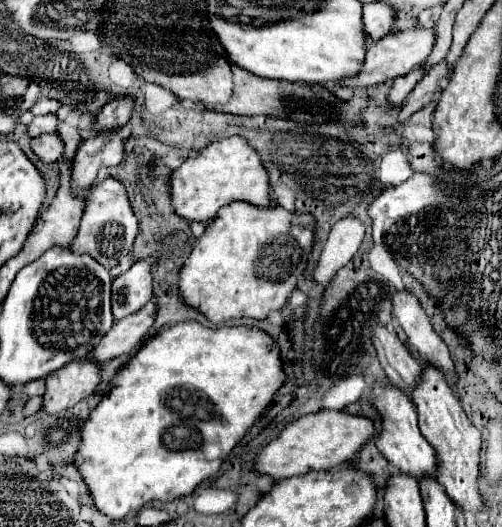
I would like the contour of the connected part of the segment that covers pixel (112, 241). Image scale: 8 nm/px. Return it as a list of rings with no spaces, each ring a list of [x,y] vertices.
[[[108,177],[104,183],[92,185],[86,199],[88,201],[80,223],[80,231],[72,241],[70,249],[74,253],[88,253],[100,265],[104,265],[106,269],[112,269],[132,247],[134,237],[138,233],[138,219],[130,207],[130,199],[126,197],[126,187],[118,179]]]

